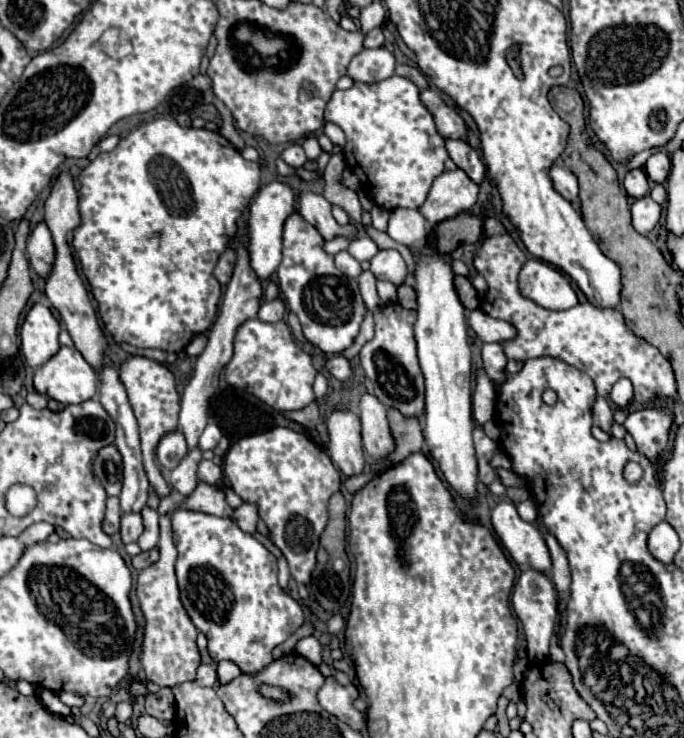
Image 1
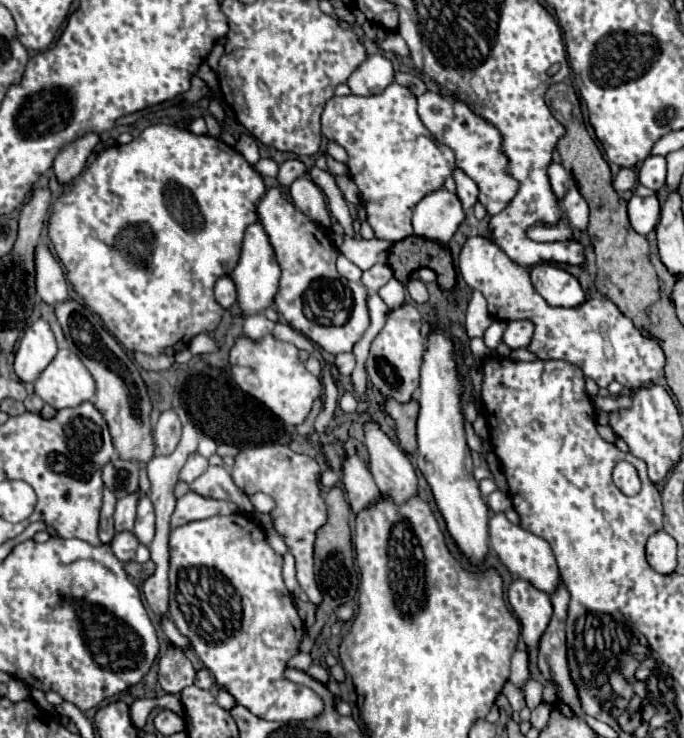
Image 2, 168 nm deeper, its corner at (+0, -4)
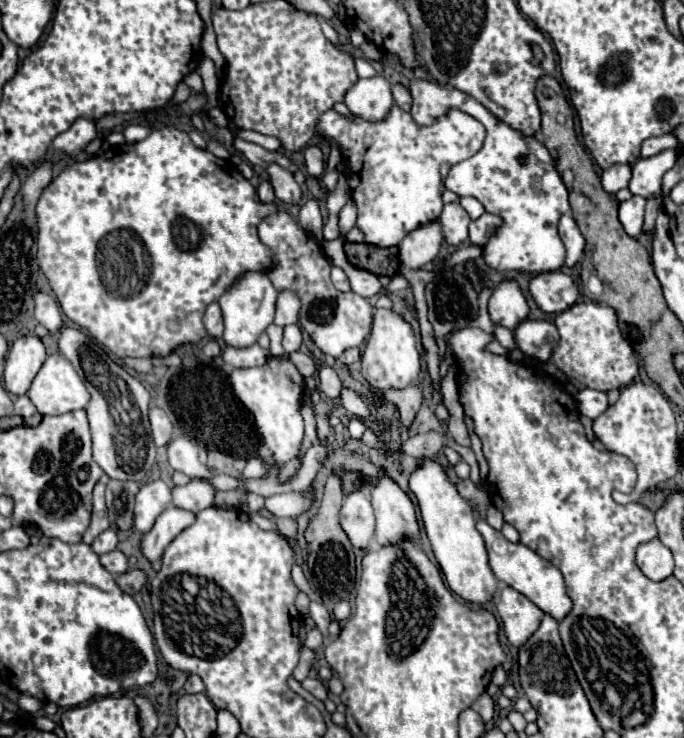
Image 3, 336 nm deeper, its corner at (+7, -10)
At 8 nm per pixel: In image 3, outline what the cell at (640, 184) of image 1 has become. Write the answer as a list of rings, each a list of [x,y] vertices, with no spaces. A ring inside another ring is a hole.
[[[614,164],[612,168],[606,168],[602,172],[602,186],[606,192],[610,194],[616,194],[618,190],[626,188],[628,182],[630,182],[630,166],[628,164]]]

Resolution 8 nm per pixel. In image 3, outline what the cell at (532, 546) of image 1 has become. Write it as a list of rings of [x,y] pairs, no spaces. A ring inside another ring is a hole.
[[[478,520],[476,530],[482,534],[482,538],[486,542],[486,550],[488,550],[488,556],[490,556],[490,568],[496,574],[498,580],[506,582],[508,586],[516,588],[520,594],[528,596],[528,600],[532,600],[542,612],[550,614],[558,622],[572,610],[572,600],[566,594],[564,578],[562,578],[562,574],[556,566],[552,566],[548,560],[544,560],[536,552],[532,552],[528,546],[508,542],[502,536],[502,532],[488,526],[486,520]]]

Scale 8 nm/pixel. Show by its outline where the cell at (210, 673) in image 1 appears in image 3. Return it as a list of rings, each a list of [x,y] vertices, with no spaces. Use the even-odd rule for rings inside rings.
[[[190,674],[190,676],[188,676],[188,680],[186,680],[186,684],[184,684],[184,690],[186,690],[188,694],[204,692],[204,682],[200,680],[200,676],[196,676],[196,674]]]

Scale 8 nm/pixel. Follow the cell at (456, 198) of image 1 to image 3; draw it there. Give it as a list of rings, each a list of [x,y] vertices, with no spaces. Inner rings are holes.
[[[440,222],[426,224],[414,232],[410,232],[398,246],[400,266],[404,268],[422,268],[432,262],[440,250],[442,230]]]

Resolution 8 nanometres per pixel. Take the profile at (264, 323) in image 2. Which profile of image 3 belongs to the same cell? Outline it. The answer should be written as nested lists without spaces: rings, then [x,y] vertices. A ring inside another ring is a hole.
[[[254,344],[250,348],[232,348],[232,346],[228,346],[222,352],[222,358],[230,368],[252,368],[252,366],[266,364],[268,358],[270,358],[270,352],[260,348],[258,344]]]

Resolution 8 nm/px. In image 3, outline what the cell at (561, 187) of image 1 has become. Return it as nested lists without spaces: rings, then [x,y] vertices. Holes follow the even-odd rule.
[[[564,214],[560,218],[560,238],[566,246],[566,266],[572,268],[584,254],[584,236],[580,234],[574,218],[570,214]]]

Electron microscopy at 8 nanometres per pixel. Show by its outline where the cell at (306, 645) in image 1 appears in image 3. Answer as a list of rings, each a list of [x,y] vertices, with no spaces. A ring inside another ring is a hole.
[[[306,678],[304,682],[302,682],[302,686],[312,694],[312,696],[316,696],[318,700],[326,700],[328,698],[328,690],[326,690],[326,686],[322,684],[322,680],[318,680],[318,678]]]

